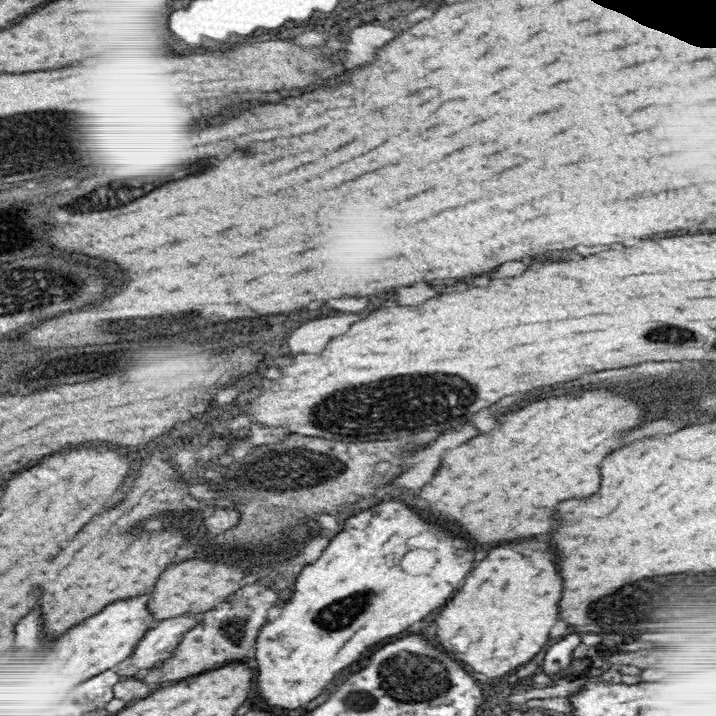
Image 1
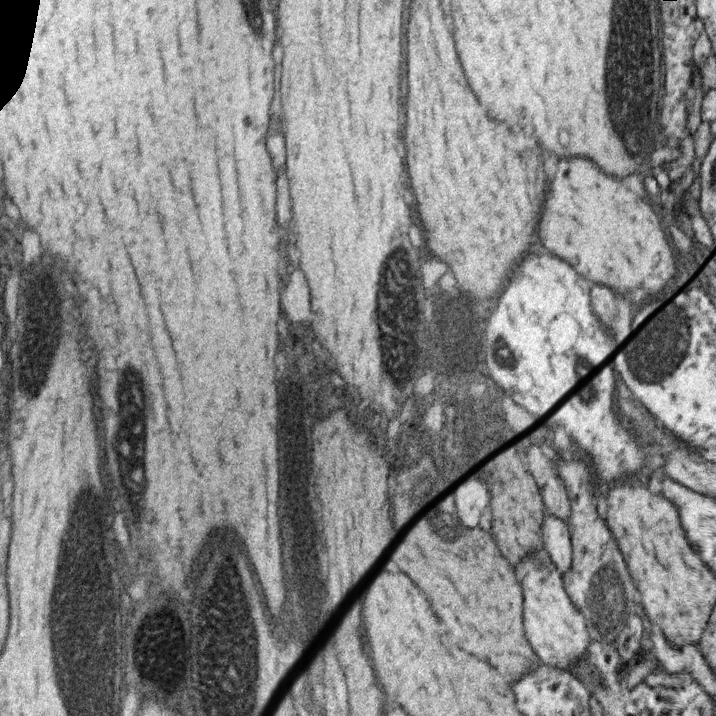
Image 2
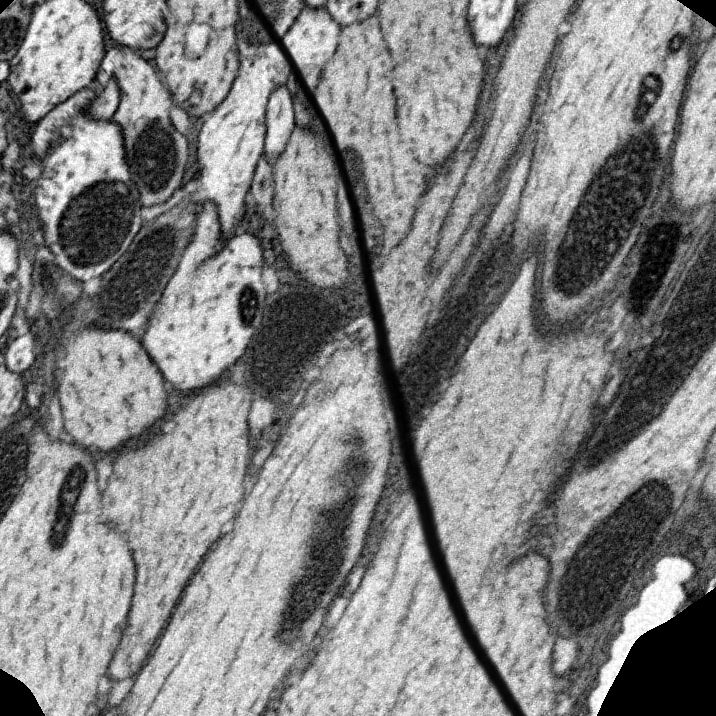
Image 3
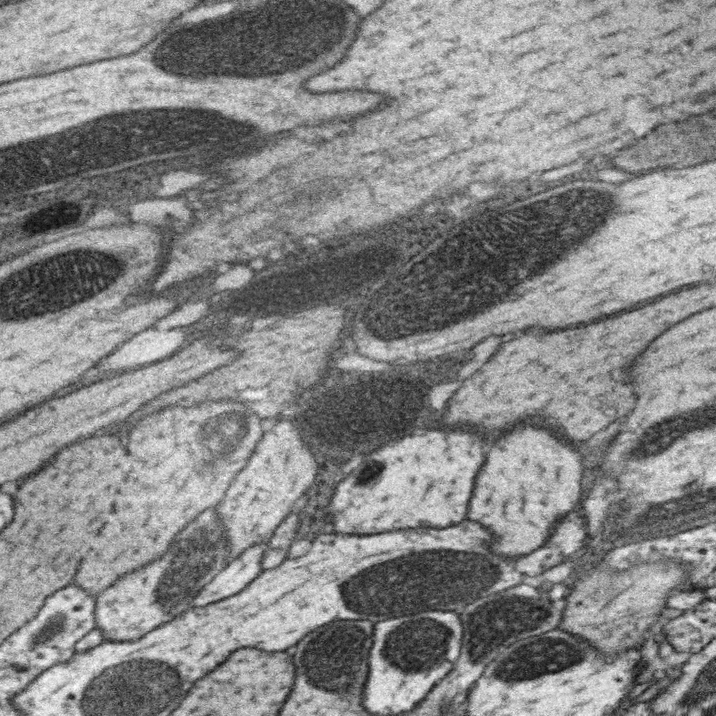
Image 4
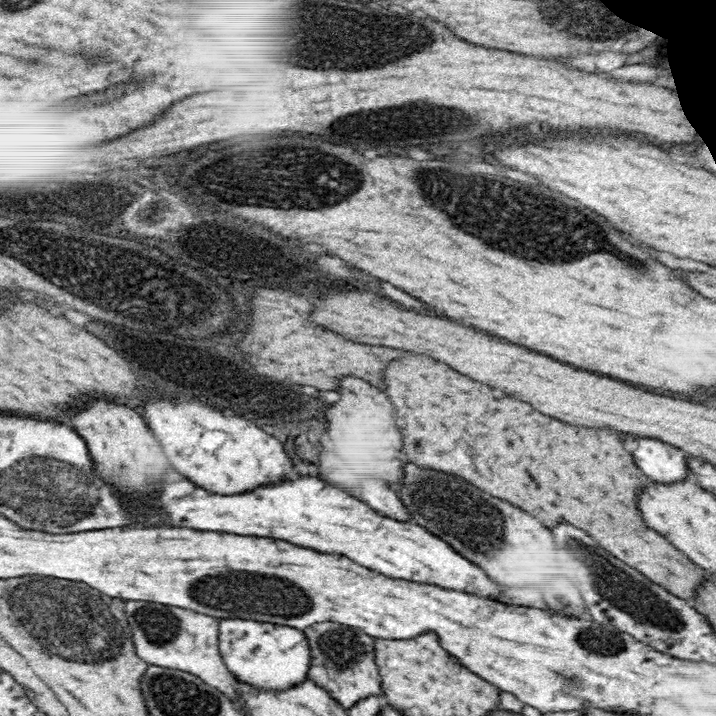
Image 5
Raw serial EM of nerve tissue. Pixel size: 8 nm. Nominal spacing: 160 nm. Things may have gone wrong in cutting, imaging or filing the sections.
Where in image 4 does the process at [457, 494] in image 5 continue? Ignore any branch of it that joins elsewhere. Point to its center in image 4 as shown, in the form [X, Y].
[148, 597]

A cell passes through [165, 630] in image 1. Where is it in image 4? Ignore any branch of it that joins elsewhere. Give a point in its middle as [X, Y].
[239, 573]

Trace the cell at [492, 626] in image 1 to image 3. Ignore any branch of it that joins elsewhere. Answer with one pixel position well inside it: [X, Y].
[112, 392]

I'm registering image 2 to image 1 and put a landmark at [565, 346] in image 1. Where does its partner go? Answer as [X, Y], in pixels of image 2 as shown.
[368, 149]

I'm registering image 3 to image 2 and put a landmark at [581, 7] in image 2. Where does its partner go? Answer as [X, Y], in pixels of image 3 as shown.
[0, 561]

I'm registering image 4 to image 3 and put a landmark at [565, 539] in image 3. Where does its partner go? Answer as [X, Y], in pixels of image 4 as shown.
[263, 88]

